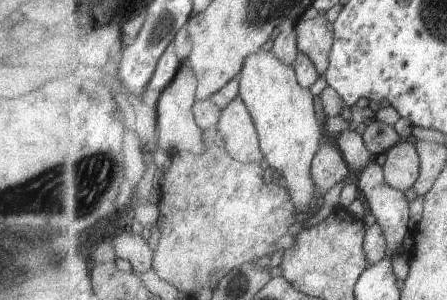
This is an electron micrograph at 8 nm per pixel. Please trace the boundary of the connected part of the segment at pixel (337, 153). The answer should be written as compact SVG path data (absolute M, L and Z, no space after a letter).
M331 143L318 150L312 162L312 175L316 182L316 195L320 201L337 182L345 180L345 176L349 174L349 167L338 145Z

